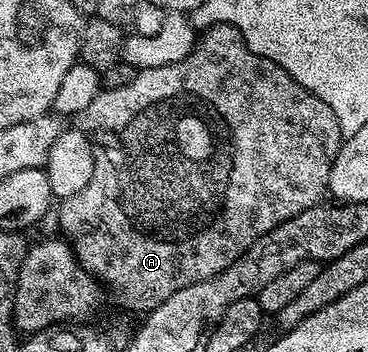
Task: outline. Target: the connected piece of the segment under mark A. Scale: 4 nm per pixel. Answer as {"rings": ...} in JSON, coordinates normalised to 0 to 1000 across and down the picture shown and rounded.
{"rings":[[[573,71],[552,85],[516,156],[505,156],[505,168],[484,168],[484,179],[378,199],[337,247],[274,250],[255,293],[234,304],[223,344],[226,364],[250,395],[255,497],[245,497],[245,520],[234,520],[212,554],[190,554],[160,574],[163,651],[177,662],[166,665],[190,688],[196,716],[247,787],[258,787],[274,813],[296,810],[342,875],[389,884],[427,878],[462,849],[462,838],[592,781],[682,696],[701,690],[712,668],[745,656],[745,645],[777,634],[777,622],[872,580],[878,560],[870,557],[883,557],[891,534],[897,474],[908,474],[908,452],[929,409],[918,327],[908,327],[864,270],[832,259],[785,207],[766,202],[755,179],[679,145],[647,85],[622,71]]]}

